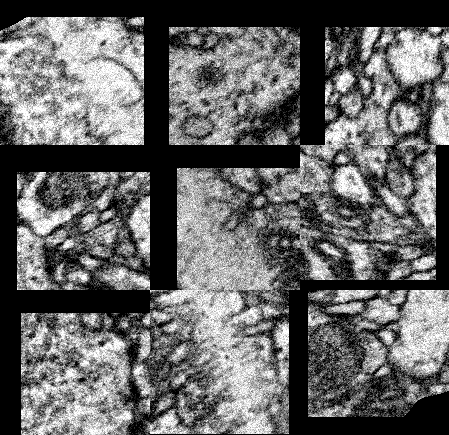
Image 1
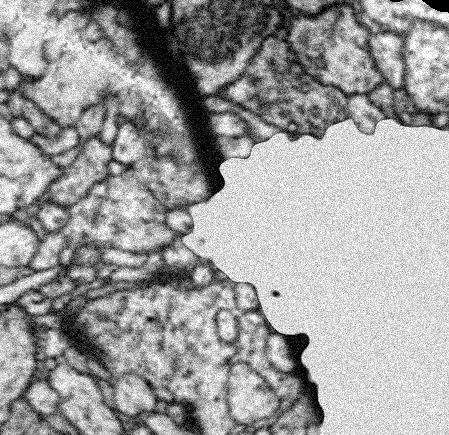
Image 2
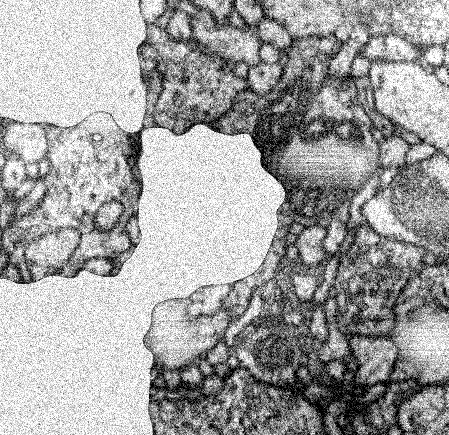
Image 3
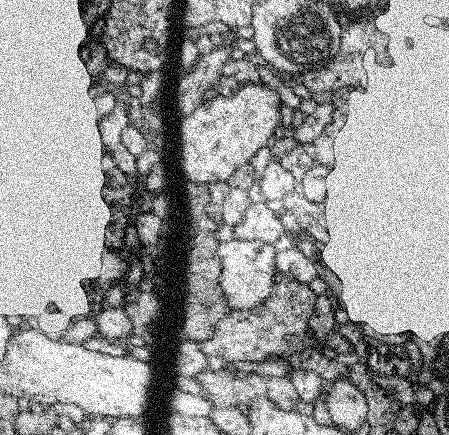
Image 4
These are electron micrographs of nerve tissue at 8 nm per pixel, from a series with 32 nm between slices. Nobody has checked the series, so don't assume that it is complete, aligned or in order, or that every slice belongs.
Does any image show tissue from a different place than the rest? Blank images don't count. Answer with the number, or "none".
none

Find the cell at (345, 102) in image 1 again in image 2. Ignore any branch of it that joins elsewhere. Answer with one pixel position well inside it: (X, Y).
(86, 256)

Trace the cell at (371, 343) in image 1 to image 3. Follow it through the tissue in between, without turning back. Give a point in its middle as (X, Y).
(424, 205)

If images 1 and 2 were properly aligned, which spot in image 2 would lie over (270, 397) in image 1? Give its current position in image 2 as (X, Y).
(276, 45)

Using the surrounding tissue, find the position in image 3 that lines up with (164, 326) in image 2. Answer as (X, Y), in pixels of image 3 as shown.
(95, 147)

